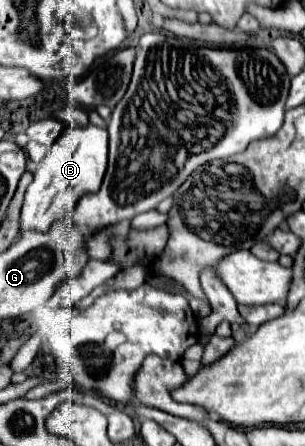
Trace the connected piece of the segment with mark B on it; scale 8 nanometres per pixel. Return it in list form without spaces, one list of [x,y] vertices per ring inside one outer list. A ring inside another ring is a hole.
[[[86,124],[84,128],[66,128],[52,148],[46,152],[44,160],[34,172],[34,180],[26,190],[20,228],[22,230],[48,230],[54,220],[66,216],[66,212],[76,208],[78,198],[84,192],[96,192],[102,184],[108,160],[108,132],[106,128]]]

